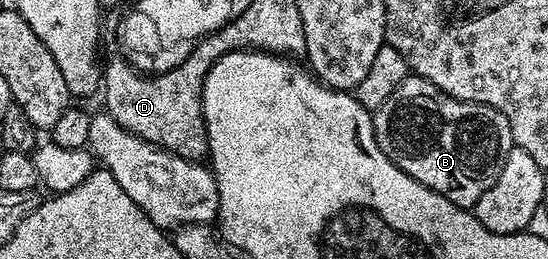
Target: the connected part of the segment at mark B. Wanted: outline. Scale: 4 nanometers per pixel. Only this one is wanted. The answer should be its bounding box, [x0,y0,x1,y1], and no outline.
[372,73,515,209]

